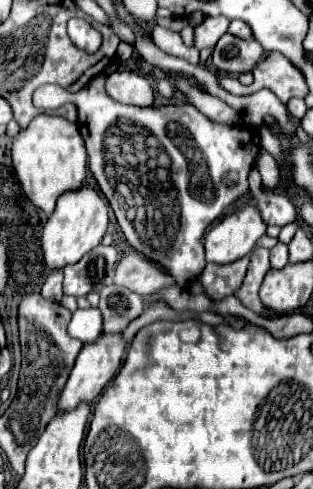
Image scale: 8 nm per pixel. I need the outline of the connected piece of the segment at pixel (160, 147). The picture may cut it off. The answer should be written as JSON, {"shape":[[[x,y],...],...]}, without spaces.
{"shape":[[[107,73],[93,77],[81,91],[71,95],[77,107],[79,131],[87,145],[89,169],[97,179],[99,189],[109,199],[117,223],[127,241],[147,259],[165,267],[179,287],[191,283],[205,267],[203,235],[207,227],[223,215],[223,209],[247,193],[247,175],[259,153],[257,129],[227,127],[209,121],[193,105],[163,105],[163,107],[133,107],[117,103],[105,91]]]}

